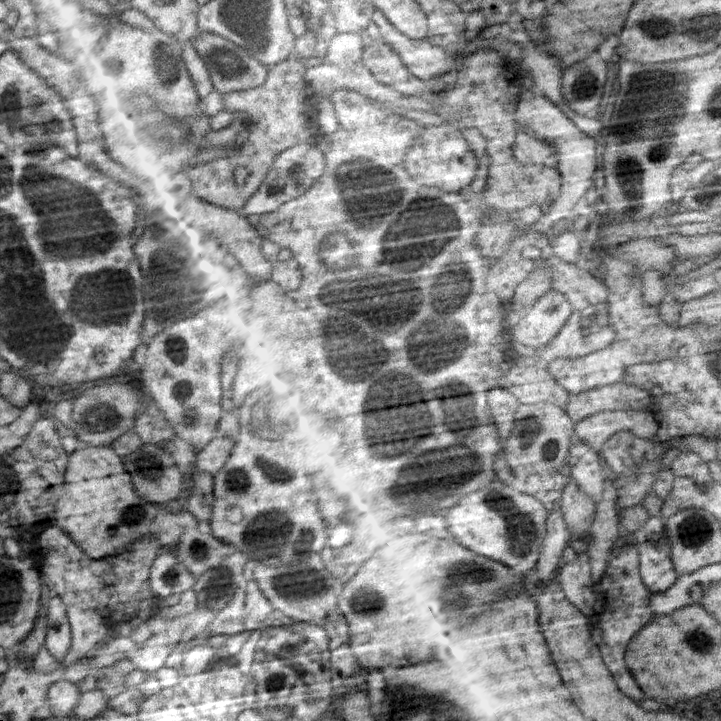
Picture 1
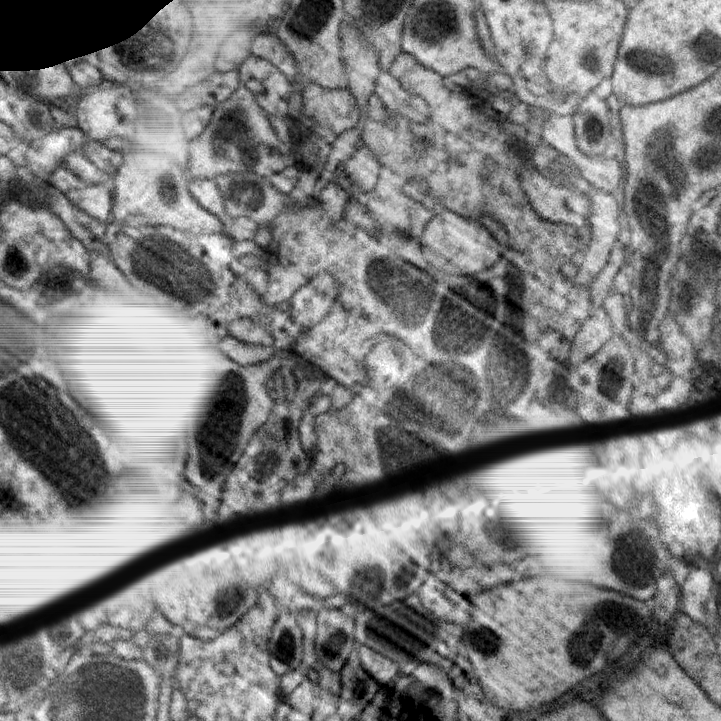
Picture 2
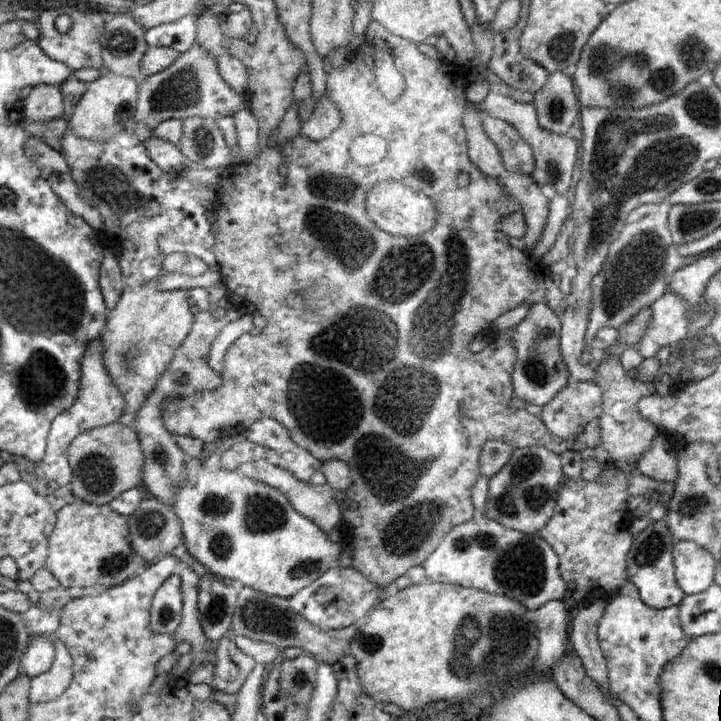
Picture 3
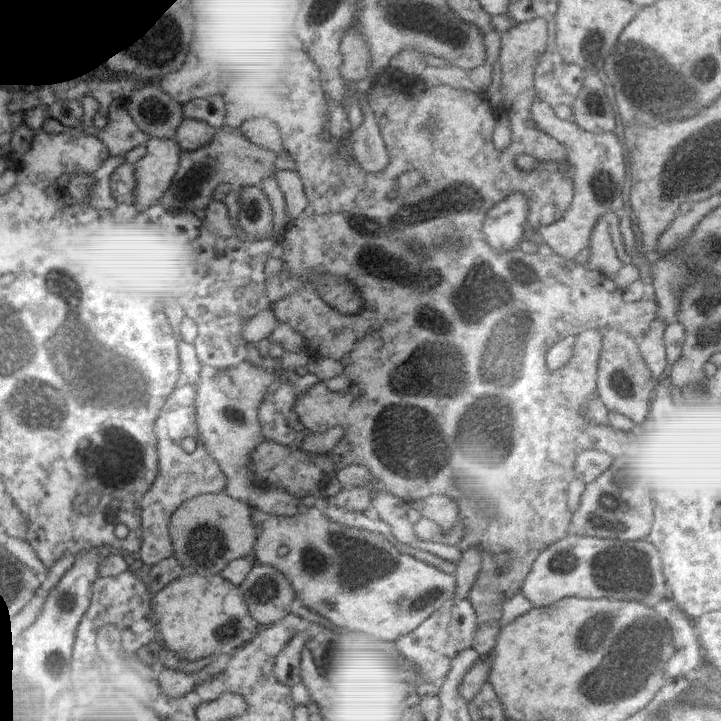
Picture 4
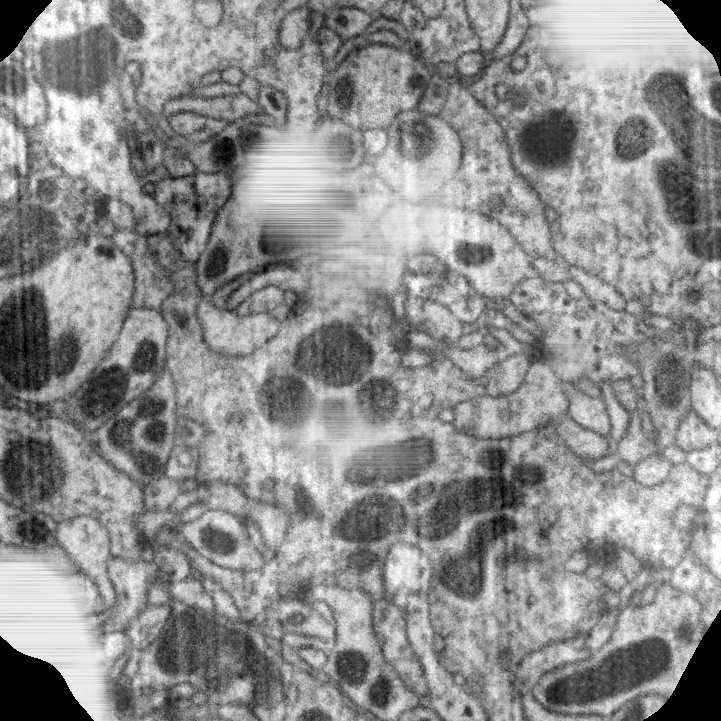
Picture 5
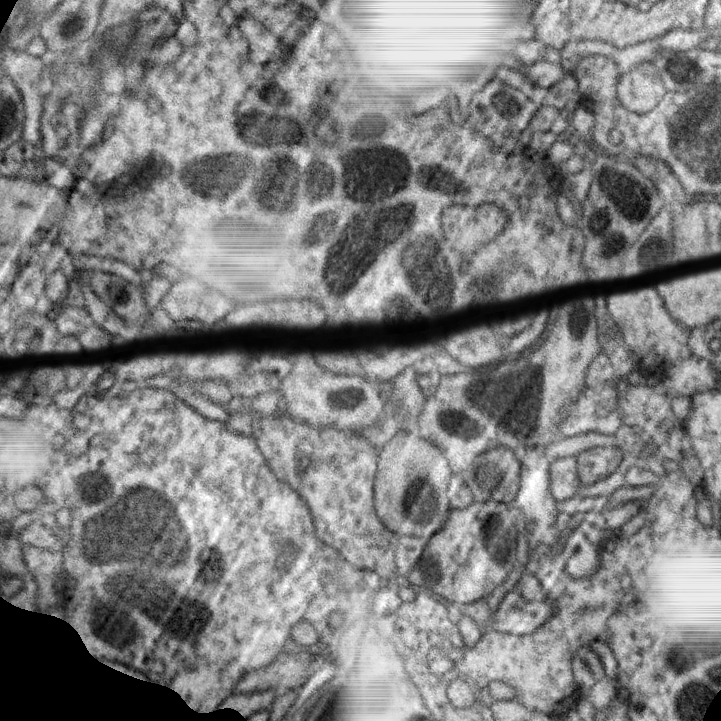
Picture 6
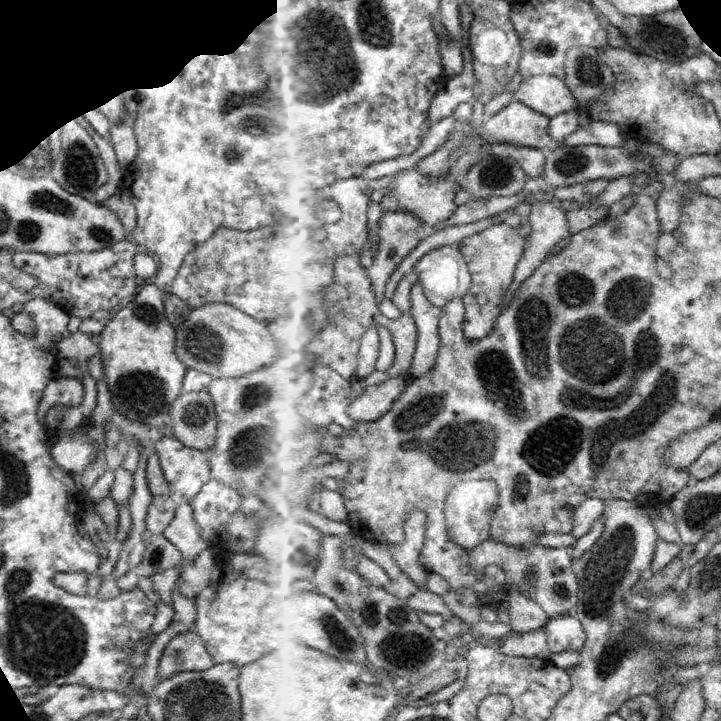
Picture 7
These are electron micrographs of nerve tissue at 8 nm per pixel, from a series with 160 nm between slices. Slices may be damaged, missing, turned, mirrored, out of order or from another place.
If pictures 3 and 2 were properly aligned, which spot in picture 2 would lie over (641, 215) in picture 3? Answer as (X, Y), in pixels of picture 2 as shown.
(693, 217)

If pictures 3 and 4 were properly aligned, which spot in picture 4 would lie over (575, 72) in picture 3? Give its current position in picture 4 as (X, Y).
(609, 76)

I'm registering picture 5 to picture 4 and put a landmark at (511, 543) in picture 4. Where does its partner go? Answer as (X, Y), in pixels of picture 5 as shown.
(191, 345)

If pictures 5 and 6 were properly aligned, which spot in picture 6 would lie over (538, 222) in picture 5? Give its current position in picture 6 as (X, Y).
(276, 455)

